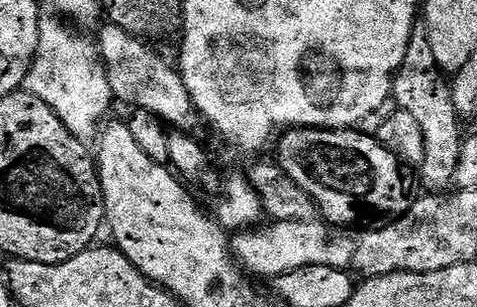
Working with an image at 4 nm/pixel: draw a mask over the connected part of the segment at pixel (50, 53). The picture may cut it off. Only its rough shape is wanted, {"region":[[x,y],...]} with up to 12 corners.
{"region":[[41,23],[26,88],[74,138],[114,105],[99,47]]}

